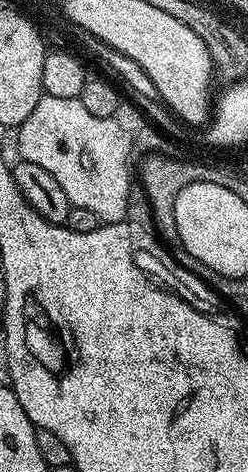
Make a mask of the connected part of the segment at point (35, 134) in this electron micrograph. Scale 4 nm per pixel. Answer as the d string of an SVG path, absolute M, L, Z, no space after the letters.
M42 96L35 111L16 130L17 149L20 160L35 163L35 167L43 167L63 187L63 195L67 195L72 207L87 207L87 211L95 211L102 223L122 221L130 212L129 209L129 156L133 153L134 143L111 117L91 115L87 107L83 107L80 99L55 99Z

